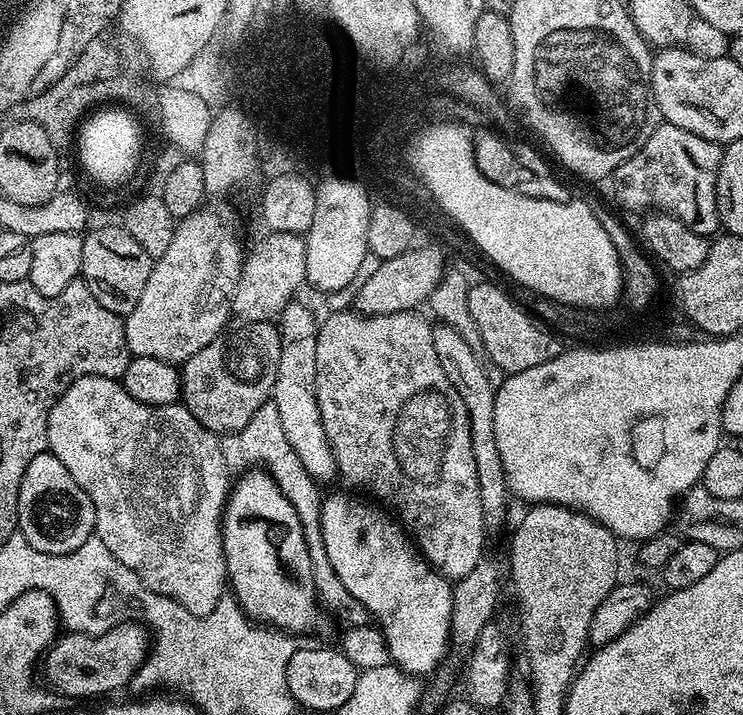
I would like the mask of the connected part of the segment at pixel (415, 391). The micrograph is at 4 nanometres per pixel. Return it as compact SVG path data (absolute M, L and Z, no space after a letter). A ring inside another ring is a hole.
M351 311L336 312L325 320L323 317L322 323L316 329L316 397L318 410L322 414L322 426L326 426L326 438L330 438L330 446L334 450L336 471L341 477L345 476L354 487L361 488L356 490L361 493L369 492L369 494L364 493L369 497L377 496L372 498L391 509L395 519L403 525L414 541L420 555L441 576L455 582L470 574L470 570L474 570L474 566L478 566L478 562L485 555L486 529L482 518L482 498L478 498L478 474L474 466L474 450L470 442L470 418L466 414L466 406L462 406L462 398L458 398L458 390L454 390L450 378L446 378L446 370L442 370L438 362L438 354L434 354L433 327L422 317L416 316L420 314L410 311L361 316L359 311Z

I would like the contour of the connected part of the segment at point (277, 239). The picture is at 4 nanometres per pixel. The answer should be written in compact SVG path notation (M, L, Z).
M269 231L245 255L238 278L238 290L234 290L232 316L240 322L275 321L287 304L293 303L296 291L306 280L305 237L294 232Z

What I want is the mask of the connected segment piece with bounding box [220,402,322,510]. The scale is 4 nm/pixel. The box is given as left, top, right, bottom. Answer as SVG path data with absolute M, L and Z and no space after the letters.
M271 402L261 406L254 414L254 418L250 418L250 422L242 426L242 430L227 433L221 439L220 445L228 467L233 473L240 474L253 466L263 466L276 479L282 494L290 498L292 505L301 510L319 509L322 499L321 489L312 476L306 474L302 462L298 462L298 454L290 450L290 442L286 442L286 434L282 434L282 422L278 418L278 410Z

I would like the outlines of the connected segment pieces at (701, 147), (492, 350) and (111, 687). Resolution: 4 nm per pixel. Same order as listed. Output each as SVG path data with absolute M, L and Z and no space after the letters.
M667 122L661 123L654 134L646 138L638 154L616 168L616 196L624 208L633 208L639 214L649 210L667 212L677 216L690 230L709 238L715 237L720 228L716 183L723 153L723 147L713 140L690 134L690 130L682 130Z
M473 283L468 289L468 309L474 326L478 326L478 334L482 334L483 355L489 361L492 359L501 368L501 373L511 374L530 370L530 366L542 366L542 362L550 362L550 358L562 351L562 344L551 336L552 332L540 320L524 313L496 284Z
M139 622L119 624L109 632L88 636L84 632L57 635L42 657L42 680L49 689L64 696L104 696L137 679L150 651L150 633Z

